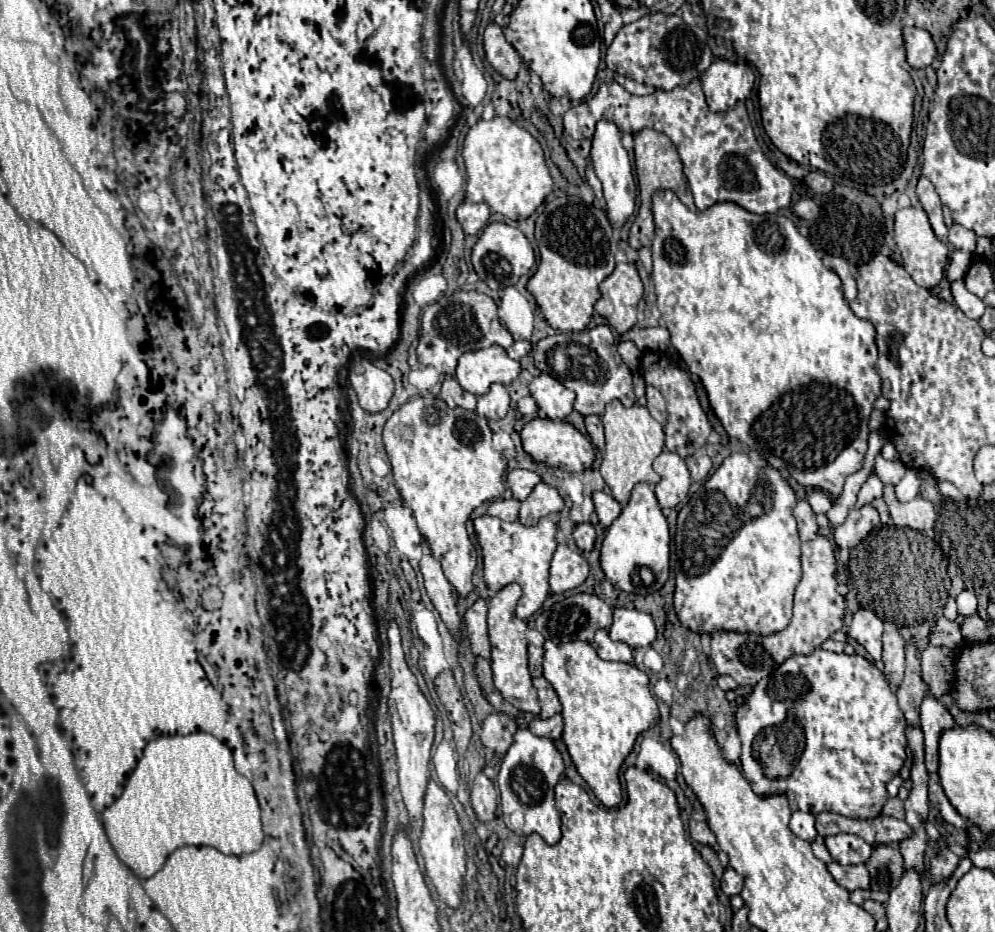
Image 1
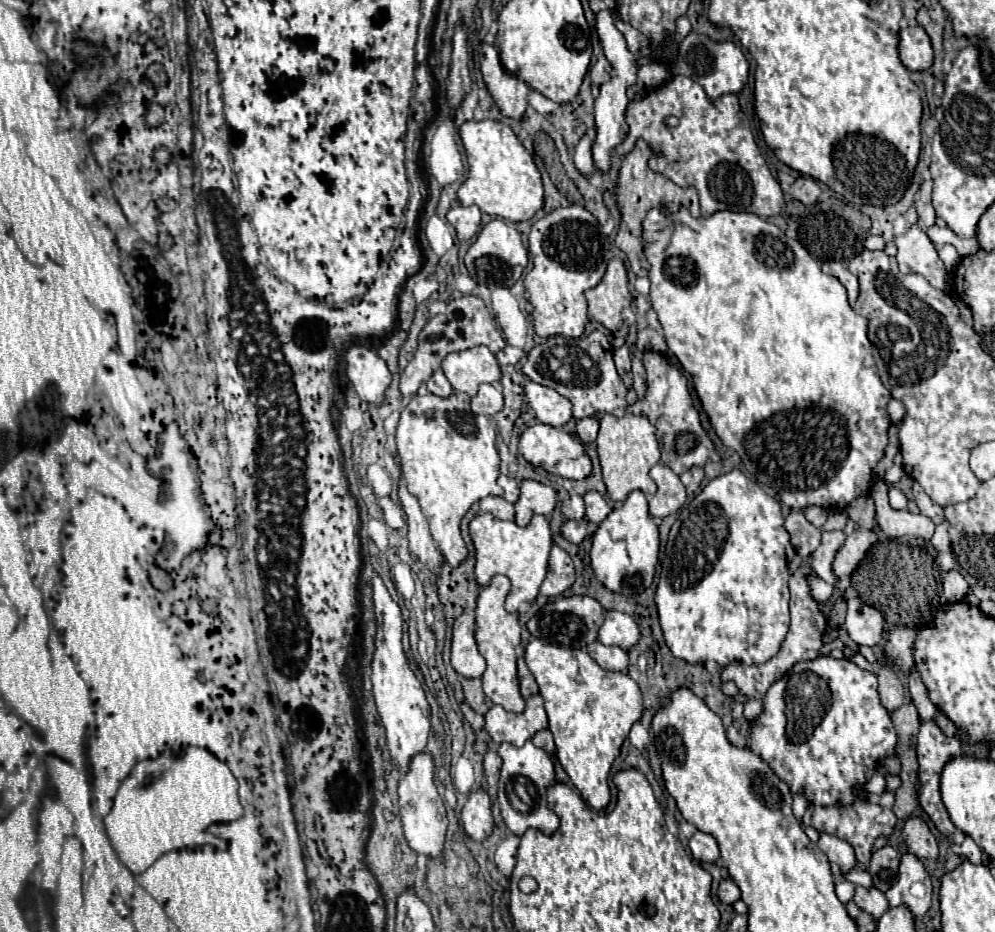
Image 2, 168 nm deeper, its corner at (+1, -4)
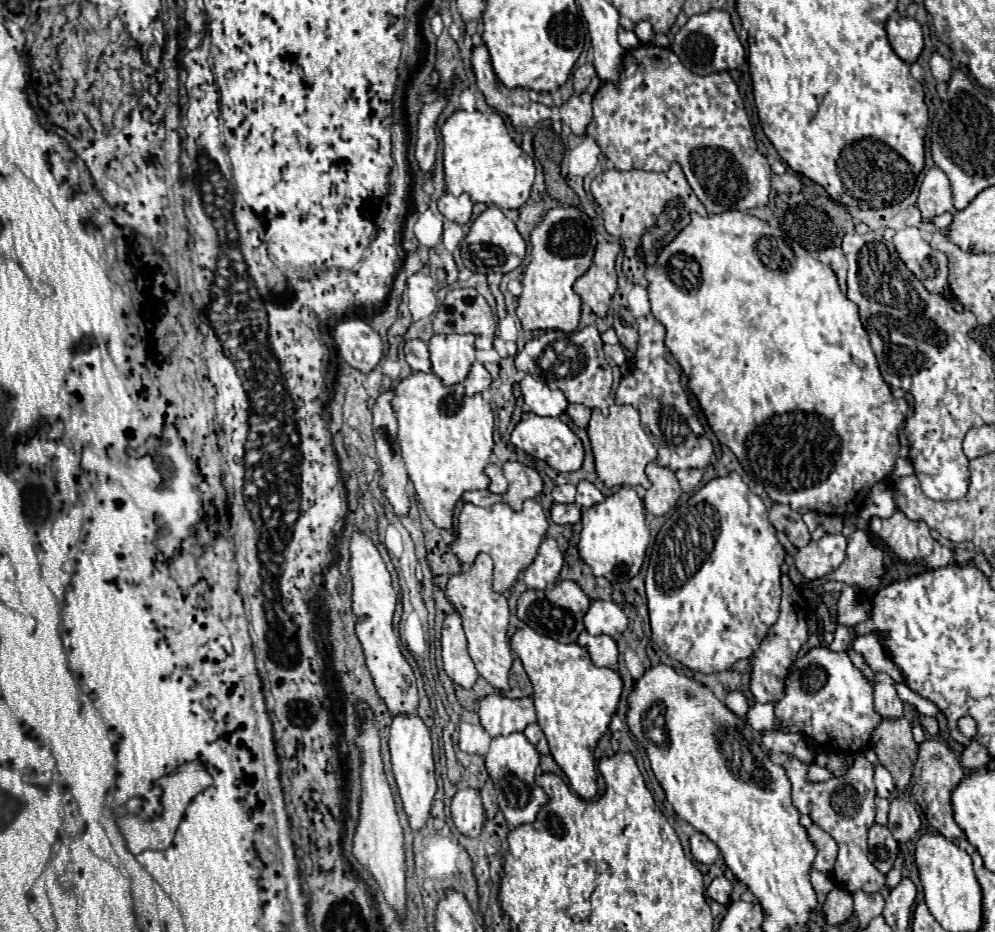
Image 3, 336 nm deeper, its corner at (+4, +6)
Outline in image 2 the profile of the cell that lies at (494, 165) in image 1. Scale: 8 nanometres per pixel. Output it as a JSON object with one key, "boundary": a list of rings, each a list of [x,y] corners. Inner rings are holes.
{"boundary":[[[489,119],[465,121],[459,127],[459,137],[469,165],[469,175],[457,191],[461,205],[477,205],[483,213],[513,223],[531,219],[543,207],[541,173],[509,125]]]}

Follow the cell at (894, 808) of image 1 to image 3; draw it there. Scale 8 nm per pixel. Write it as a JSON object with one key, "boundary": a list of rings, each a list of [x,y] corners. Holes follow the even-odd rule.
{"boundary":[[[906,717],[882,719],[880,727],[872,733],[872,747],[880,763],[892,773],[896,789],[906,789],[916,761],[916,741],[910,731],[910,721]]]}

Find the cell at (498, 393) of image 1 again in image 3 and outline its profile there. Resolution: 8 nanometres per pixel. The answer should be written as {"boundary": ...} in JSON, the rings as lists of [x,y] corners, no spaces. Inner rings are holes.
{"boundary":[[[474,363],[472,365],[472,371],[468,375],[468,379],[464,381],[464,387],[466,387],[466,393],[468,395],[476,395],[476,393],[484,393],[488,391],[492,385],[492,377],[490,373],[486,371],[486,367],[482,363]]]}

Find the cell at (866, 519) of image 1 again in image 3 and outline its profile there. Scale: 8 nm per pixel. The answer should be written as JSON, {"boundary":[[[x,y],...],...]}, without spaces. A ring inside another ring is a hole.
{"boundary":[[[856,529],[848,539],[848,549],[842,565],[828,577],[814,583],[814,587],[822,587],[828,579],[834,579],[854,585],[860,591],[870,591],[876,587],[876,579],[880,579],[880,575],[884,575],[882,551],[868,531]]]}

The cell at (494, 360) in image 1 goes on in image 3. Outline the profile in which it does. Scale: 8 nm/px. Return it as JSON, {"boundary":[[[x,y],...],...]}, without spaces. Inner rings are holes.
{"boundary":[[[434,335],[428,343],[432,371],[444,385],[462,383],[476,361],[474,335]]]}

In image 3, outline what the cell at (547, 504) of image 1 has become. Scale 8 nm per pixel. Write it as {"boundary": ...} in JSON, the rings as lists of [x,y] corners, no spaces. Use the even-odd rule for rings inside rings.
{"boundary":[[[506,461],[502,471],[504,477],[508,479],[508,491],[504,495],[504,501],[514,511],[522,511],[522,503],[526,499],[538,497],[544,489],[544,481],[538,475],[538,471],[528,465],[522,465],[518,461]]]}

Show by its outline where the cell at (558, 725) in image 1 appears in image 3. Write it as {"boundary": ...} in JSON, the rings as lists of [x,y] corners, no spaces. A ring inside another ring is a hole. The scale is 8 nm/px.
{"boundary":[[[538,723],[528,725],[528,727],[524,729],[524,735],[526,735],[526,739],[528,739],[542,755],[548,753],[548,741],[546,741],[546,737],[544,737],[544,733],[542,733],[542,729],[540,729]]]}

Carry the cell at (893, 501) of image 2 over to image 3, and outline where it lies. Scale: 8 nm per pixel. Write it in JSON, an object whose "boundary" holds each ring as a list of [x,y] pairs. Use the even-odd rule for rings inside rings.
{"boundary":[[[876,483],[864,503],[864,507],[860,509],[860,517],[862,519],[870,519],[872,515],[880,515],[880,517],[888,517],[896,511],[894,505],[894,493],[890,489],[888,483]]]}

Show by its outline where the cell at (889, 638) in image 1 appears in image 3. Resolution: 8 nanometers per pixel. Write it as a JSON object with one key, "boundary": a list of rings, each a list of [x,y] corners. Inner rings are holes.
{"boundary":[[[884,671],[874,673],[874,707],[882,717],[896,719],[902,715],[902,699],[894,689],[892,677]]]}

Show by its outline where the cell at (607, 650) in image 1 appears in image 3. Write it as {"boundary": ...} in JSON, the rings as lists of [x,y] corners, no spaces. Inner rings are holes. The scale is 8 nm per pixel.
{"boundary":[[[582,631],[576,643],[588,649],[594,665],[598,665],[598,667],[616,667],[618,665],[620,653],[618,653],[618,645],[612,637],[590,635],[588,631]]]}

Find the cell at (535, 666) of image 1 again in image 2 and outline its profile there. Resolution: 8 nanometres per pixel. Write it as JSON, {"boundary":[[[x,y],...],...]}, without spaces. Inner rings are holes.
{"boundary":[[[517,647],[517,671],[519,671],[519,687],[521,687],[521,695],[523,699],[531,697],[531,695],[537,695],[539,693],[539,687],[535,683],[535,677],[533,673],[527,669],[525,665],[525,659],[523,659],[523,647]]]}

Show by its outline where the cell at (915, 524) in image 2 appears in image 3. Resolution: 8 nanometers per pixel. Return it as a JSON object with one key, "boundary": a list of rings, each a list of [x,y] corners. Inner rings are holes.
{"boundary":[[[896,511],[892,517],[888,519],[880,519],[880,517],[872,517],[870,521],[870,531],[878,537],[882,537],[890,547],[892,547],[895,555],[904,562],[912,562],[914,560],[924,560],[929,555],[934,555],[934,547],[938,547],[936,543],[932,545],[932,553],[924,554],[920,550],[920,539],[928,539],[930,537],[930,529],[924,521],[912,521],[908,519],[902,511]]]}

